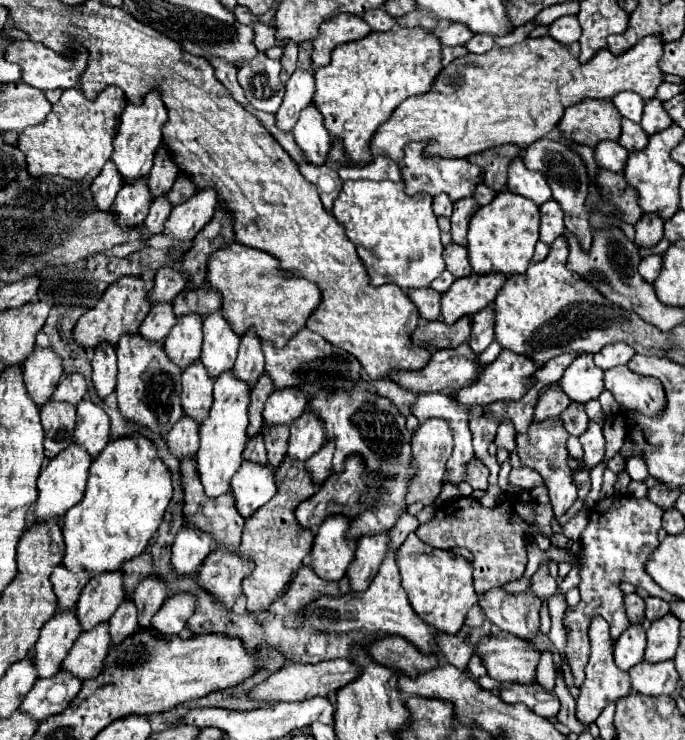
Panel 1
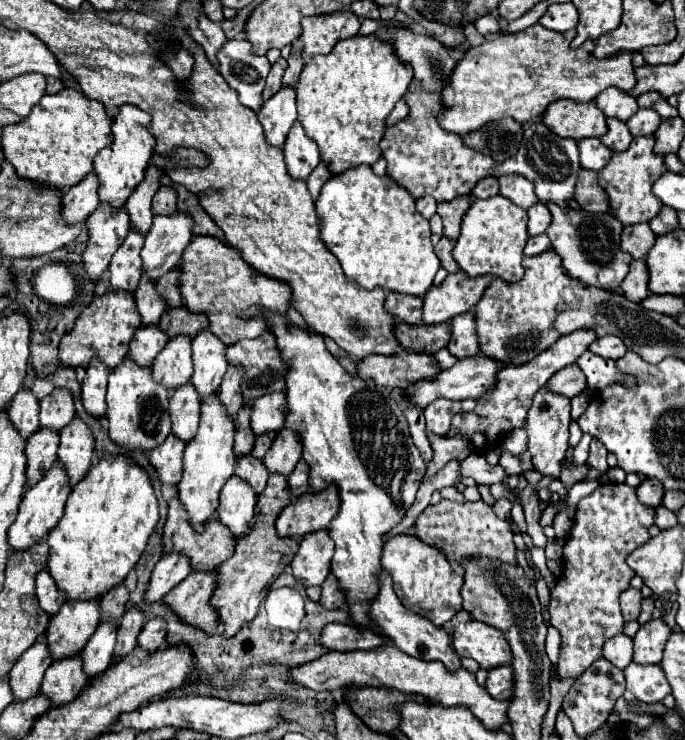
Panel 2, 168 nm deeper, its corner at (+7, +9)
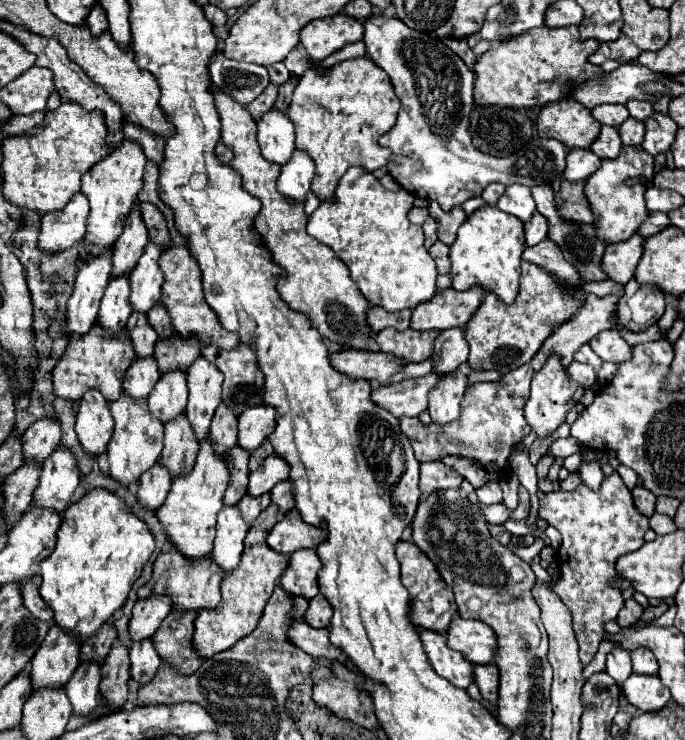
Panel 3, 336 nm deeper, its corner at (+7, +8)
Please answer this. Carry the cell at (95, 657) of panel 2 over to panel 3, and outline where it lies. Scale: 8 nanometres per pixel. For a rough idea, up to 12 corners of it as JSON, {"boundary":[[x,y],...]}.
{"boundary":[[79,664],[65,686],[75,716],[99,706],[99,664]]}

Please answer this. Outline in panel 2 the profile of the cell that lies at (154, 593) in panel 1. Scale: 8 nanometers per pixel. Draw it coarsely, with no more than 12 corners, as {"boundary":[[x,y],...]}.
{"boundary":[[127,607],[115,645],[123,657],[137,645],[145,623],[139,607]]}

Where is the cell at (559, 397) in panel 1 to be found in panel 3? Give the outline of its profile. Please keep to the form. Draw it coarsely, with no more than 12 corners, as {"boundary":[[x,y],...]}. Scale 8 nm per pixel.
{"boundary":[[571,362],[569,376],[583,388],[597,382],[597,372],[589,364]]}

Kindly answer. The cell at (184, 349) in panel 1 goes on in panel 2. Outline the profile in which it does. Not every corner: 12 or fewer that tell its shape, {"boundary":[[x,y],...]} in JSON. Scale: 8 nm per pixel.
{"boundary":[[177,335],[153,359],[153,377],[175,389],[193,375],[191,339]]}

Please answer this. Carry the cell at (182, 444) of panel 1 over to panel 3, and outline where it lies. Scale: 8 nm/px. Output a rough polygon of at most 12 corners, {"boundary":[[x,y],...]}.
{"boundary":[[155,464],[141,476],[137,498],[155,510],[165,502],[171,476]]}

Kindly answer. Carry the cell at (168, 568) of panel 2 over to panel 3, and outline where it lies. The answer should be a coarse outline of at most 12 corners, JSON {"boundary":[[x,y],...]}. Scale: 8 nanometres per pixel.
{"boundary":[[169,598],[137,600],[129,620],[133,642],[151,638],[171,612]]}

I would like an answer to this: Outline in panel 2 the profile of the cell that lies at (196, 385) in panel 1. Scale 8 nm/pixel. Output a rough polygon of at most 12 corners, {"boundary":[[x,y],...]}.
{"boundary":[[191,383],[169,399],[171,433],[185,443],[199,427],[201,399]]}

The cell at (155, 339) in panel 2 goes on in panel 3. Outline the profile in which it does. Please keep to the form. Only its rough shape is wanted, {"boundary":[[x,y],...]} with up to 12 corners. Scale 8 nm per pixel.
{"boundary":[[153,356],[135,360],[123,392],[145,400],[159,380]]}

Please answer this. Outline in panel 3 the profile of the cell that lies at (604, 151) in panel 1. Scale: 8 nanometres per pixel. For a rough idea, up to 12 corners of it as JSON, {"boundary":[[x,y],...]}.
{"boundary":[[569,150],[563,178],[587,180],[601,160],[591,150]]}

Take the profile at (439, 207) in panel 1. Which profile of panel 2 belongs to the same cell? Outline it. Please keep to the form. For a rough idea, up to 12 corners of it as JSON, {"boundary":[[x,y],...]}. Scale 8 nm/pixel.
{"boundary":[[431,195],[417,199],[417,211],[431,217],[437,209],[437,201]]}

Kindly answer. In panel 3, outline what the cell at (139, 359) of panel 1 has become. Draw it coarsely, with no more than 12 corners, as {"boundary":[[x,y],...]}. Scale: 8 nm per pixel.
{"boundary":[[121,394],[107,446],[109,476],[139,482],[163,450],[145,400]]}

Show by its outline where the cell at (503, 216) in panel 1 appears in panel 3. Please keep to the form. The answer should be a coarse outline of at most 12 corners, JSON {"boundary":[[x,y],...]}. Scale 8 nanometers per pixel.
{"boundary":[[483,206],[449,250],[455,290],[519,292],[521,254],[549,224]]}

